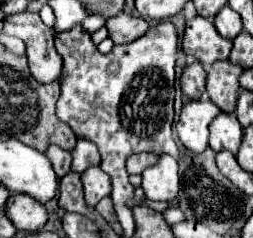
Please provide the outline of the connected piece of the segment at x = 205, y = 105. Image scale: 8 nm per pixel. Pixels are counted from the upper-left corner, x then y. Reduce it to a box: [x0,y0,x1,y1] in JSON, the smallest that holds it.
[177,100,221,154]

